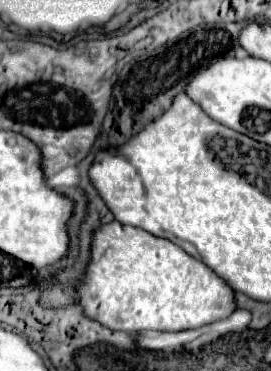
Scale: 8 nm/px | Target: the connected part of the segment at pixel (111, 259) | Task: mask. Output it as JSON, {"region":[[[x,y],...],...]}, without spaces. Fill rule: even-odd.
{"region":[[[111,222],[93,236],[91,264],[81,286],[43,290],[45,306],[67,306],[77,300],[89,318],[123,332],[195,330],[229,318],[237,310],[235,290],[215,270],[189,256],[171,240],[151,236],[135,226]]]}

